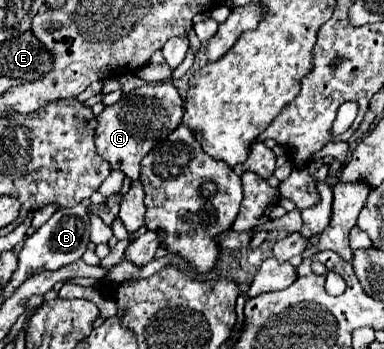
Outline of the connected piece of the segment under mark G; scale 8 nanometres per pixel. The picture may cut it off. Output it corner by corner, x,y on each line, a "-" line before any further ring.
171,82
159,86
141,86
121,96
119,102
107,106
97,116
95,146
97,154
109,162
113,170
121,170
131,182
139,178
139,164
143,156
159,142
165,140
183,122
183,100

